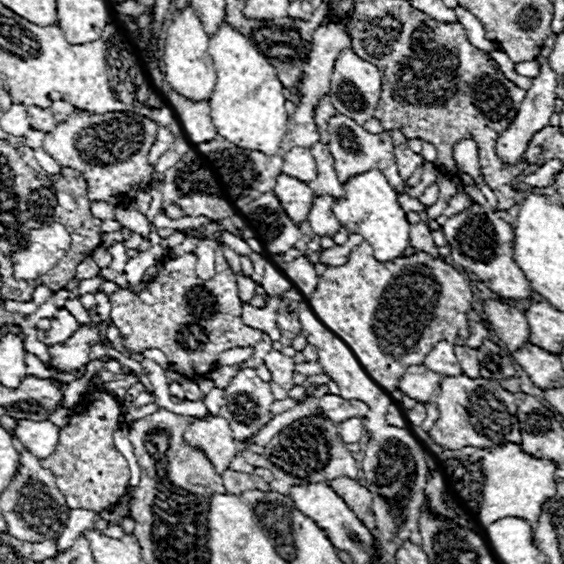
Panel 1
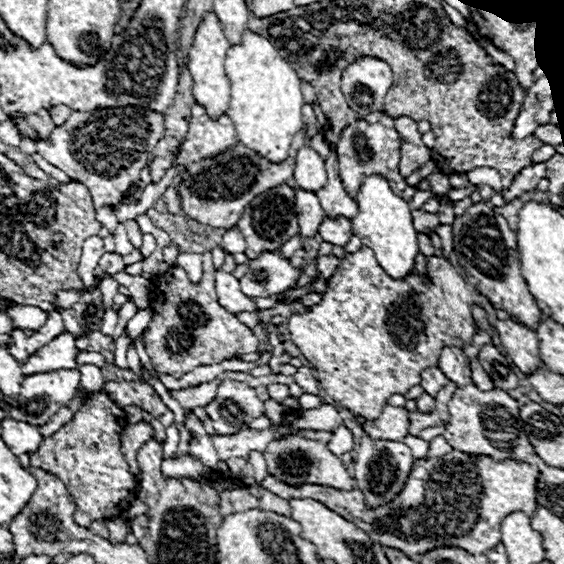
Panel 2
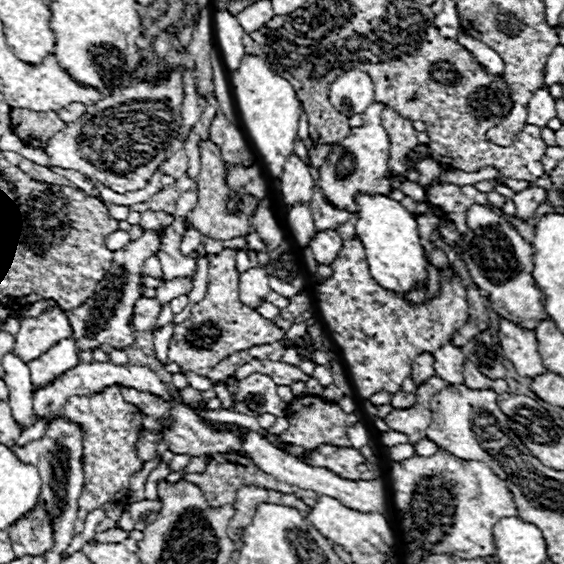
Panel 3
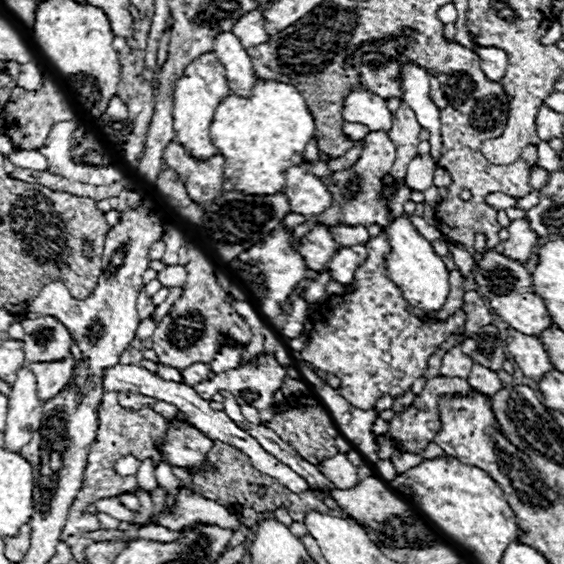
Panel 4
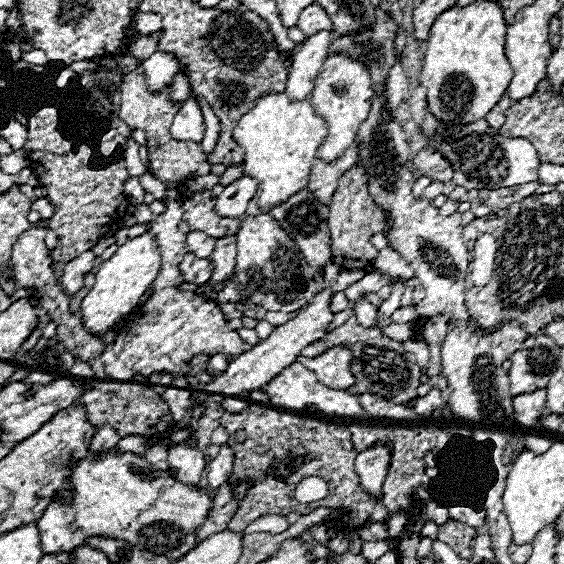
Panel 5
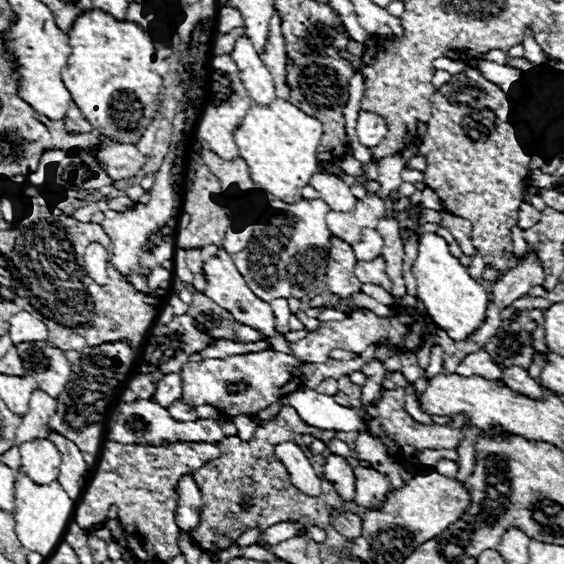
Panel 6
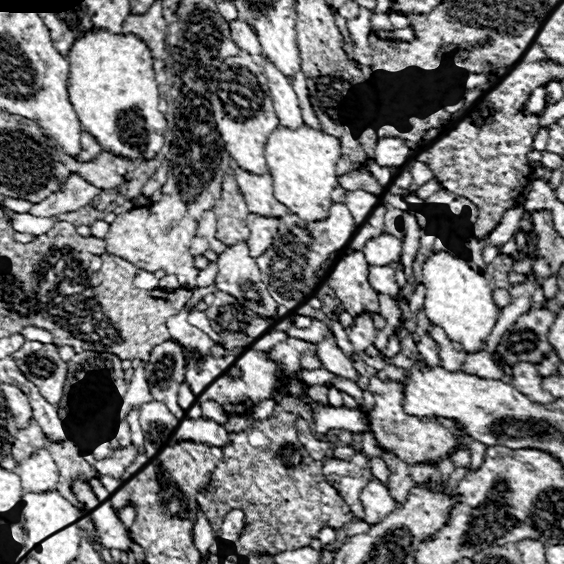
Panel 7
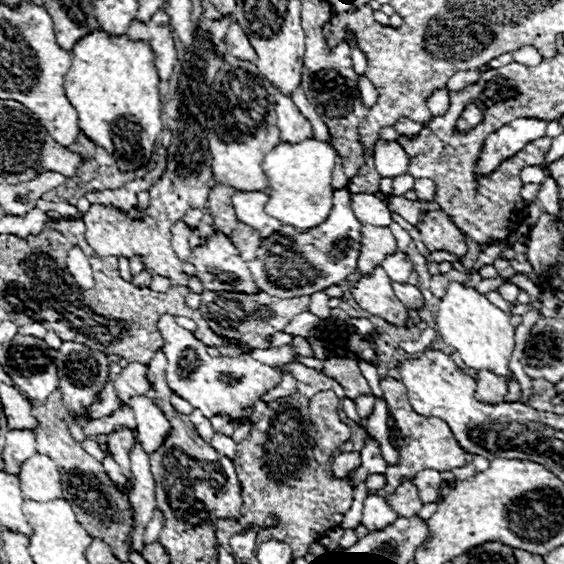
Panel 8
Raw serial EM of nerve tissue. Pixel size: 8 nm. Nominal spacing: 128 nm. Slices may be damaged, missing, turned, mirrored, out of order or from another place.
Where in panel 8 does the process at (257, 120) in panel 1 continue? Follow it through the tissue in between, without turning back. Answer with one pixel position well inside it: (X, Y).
(301, 173)

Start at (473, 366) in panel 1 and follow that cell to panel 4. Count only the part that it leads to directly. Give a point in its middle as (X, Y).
(482, 379)

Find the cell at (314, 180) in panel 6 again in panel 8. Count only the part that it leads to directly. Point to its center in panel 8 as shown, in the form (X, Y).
(367, 207)

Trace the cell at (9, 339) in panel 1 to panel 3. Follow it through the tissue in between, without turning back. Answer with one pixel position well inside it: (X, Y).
(17, 375)

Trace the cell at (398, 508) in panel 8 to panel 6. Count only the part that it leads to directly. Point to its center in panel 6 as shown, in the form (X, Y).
(370, 447)

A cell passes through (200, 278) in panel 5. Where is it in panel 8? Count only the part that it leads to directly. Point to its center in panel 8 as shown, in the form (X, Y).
(409, 294)

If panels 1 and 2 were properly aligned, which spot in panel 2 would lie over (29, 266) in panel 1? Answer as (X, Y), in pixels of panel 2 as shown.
(28, 264)

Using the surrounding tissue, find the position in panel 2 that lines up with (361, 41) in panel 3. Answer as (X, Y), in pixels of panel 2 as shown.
(376, 35)

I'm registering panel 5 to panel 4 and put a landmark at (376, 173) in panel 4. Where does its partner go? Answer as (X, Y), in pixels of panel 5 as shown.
(186, 175)

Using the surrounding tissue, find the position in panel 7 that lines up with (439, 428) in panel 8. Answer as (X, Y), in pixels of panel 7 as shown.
(437, 425)

